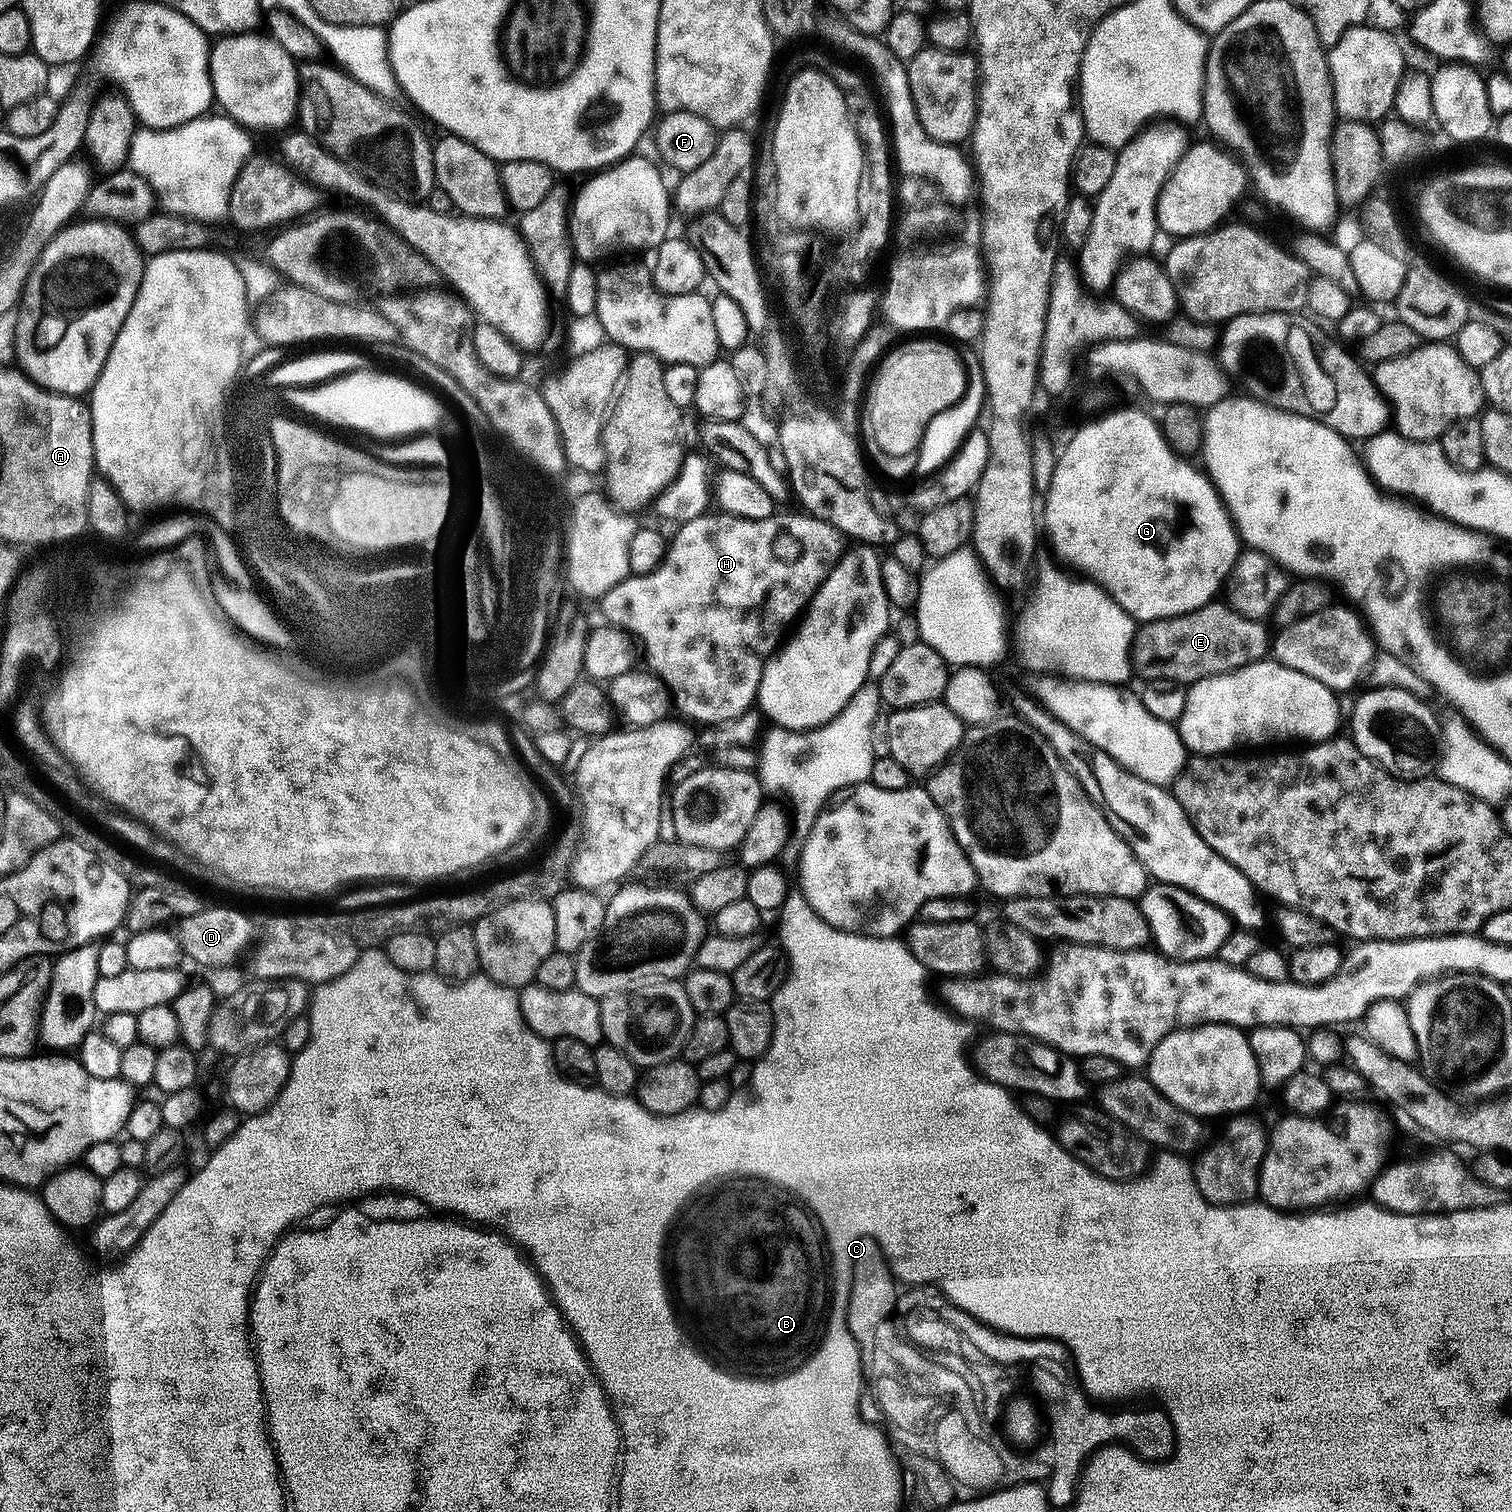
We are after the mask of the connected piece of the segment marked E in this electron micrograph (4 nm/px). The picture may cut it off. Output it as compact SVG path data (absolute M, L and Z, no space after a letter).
M1213 602L1193 612L1178 614L1170 618L1149 620L1141 623L1132 637L1130 651L1132 666L1133 669L1140 671L1141 668L1142 671L1149 672L1147 674L1149 677L1177 680L1182 685L1191 686L1207 676L1233 672L1235 668L1265 659L1270 652L1270 632L1268 636L1264 626L1259 620L1251 620L1238 614L1224 602Z

